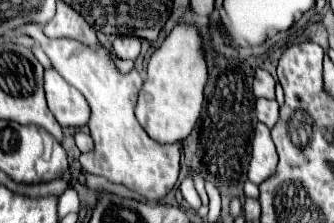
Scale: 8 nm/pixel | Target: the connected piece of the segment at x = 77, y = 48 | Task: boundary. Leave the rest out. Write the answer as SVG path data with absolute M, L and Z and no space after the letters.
M27 25L19 31L31 35L41 45L45 55L51 59L55 71L69 85L73 85L91 107L89 131L95 141L95 149L93 153L83 153L79 157L83 169L87 173L101 175L111 183L121 183L131 191L145 195L149 201L165 197L175 187L179 177L181 143L157 143L143 131L143 127L139 127L139 121L135 117L137 93L143 85L143 77L139 75L139 71L133 69L127 75L121 75L115 71L115 67L111 67L107 49L91 51L75 39L47 39L41 31L41 25Z

